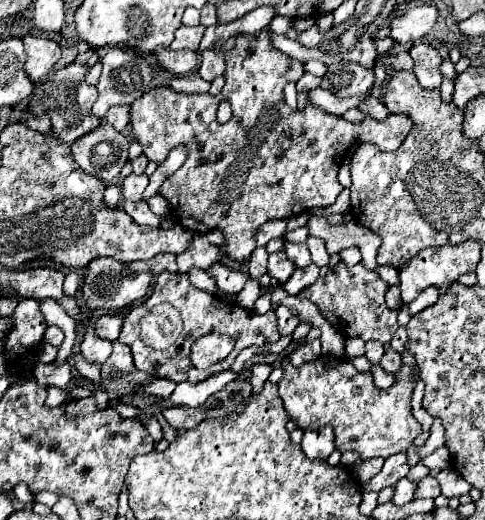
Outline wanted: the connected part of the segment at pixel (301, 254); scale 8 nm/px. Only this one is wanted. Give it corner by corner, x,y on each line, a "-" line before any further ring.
286,241
284,253
288,255
288,259
290,259
296,267
308,267
308,265
312,263
310,251
308,251
308,247
306,247
304,243
290,243
290,241

